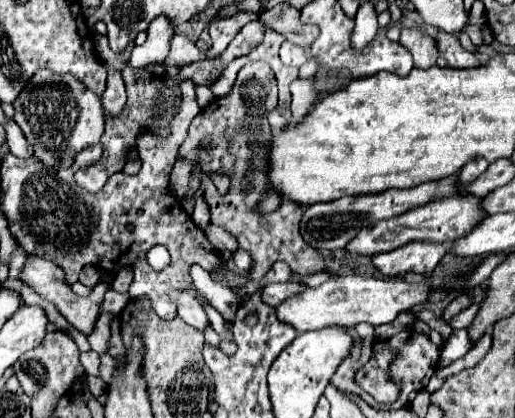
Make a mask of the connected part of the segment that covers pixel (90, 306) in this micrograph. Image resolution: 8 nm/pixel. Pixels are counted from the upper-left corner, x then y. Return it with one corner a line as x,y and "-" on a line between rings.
27,257
27,265
25,265
23,271
21,271
21,279
23,279
29,287
37,289
37,293
39,293
43,299
49,299
49,301
57,307
57,311
59,311
77,331
81,331
83,335
91,335
91,331
95,329
97,317
99,317
99,313
101,313
103,295
105,295
105,291
107,291
107,285
105,285
105,283
97,283
95,289
91,291
91,295
87,295
87,297
77,297
77,295
71,291
71,287
65,283
63,271
61,271
53,261
47,261
47,259
41,259
41,257
39,257
39,259
37,259
37,257

